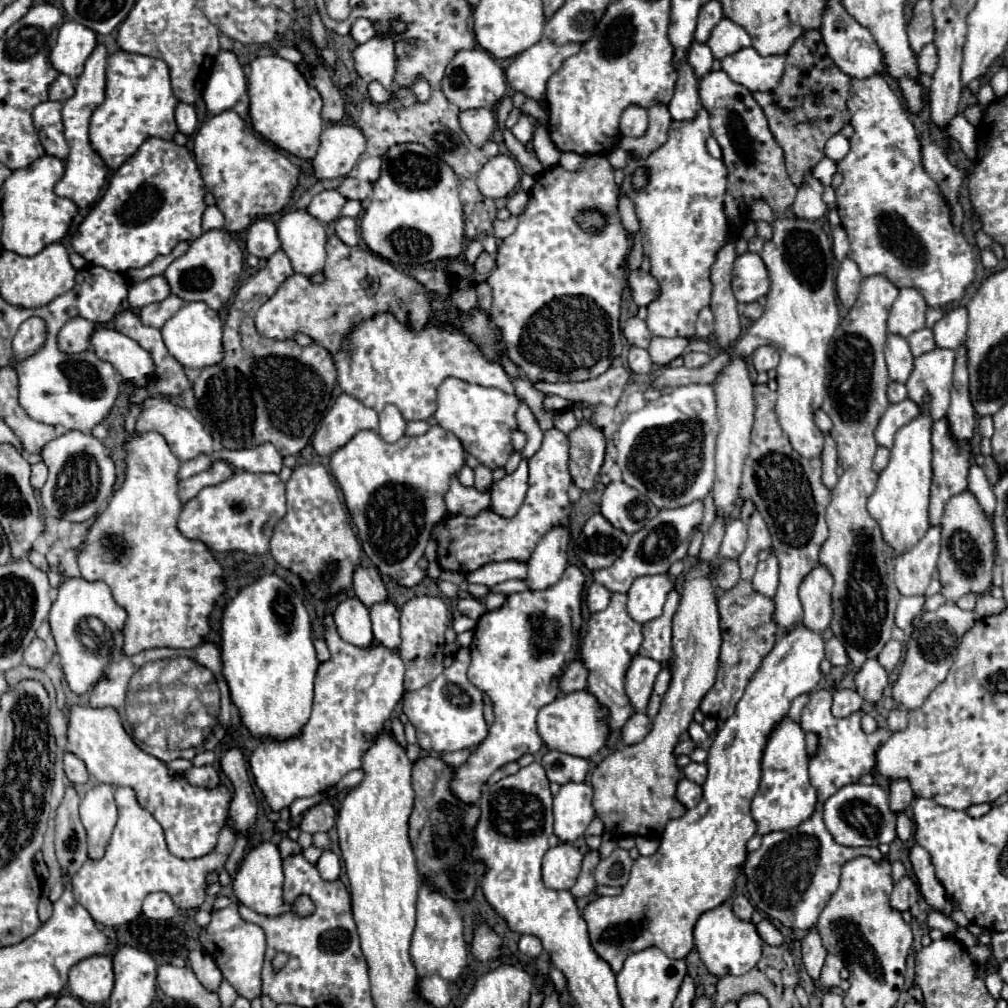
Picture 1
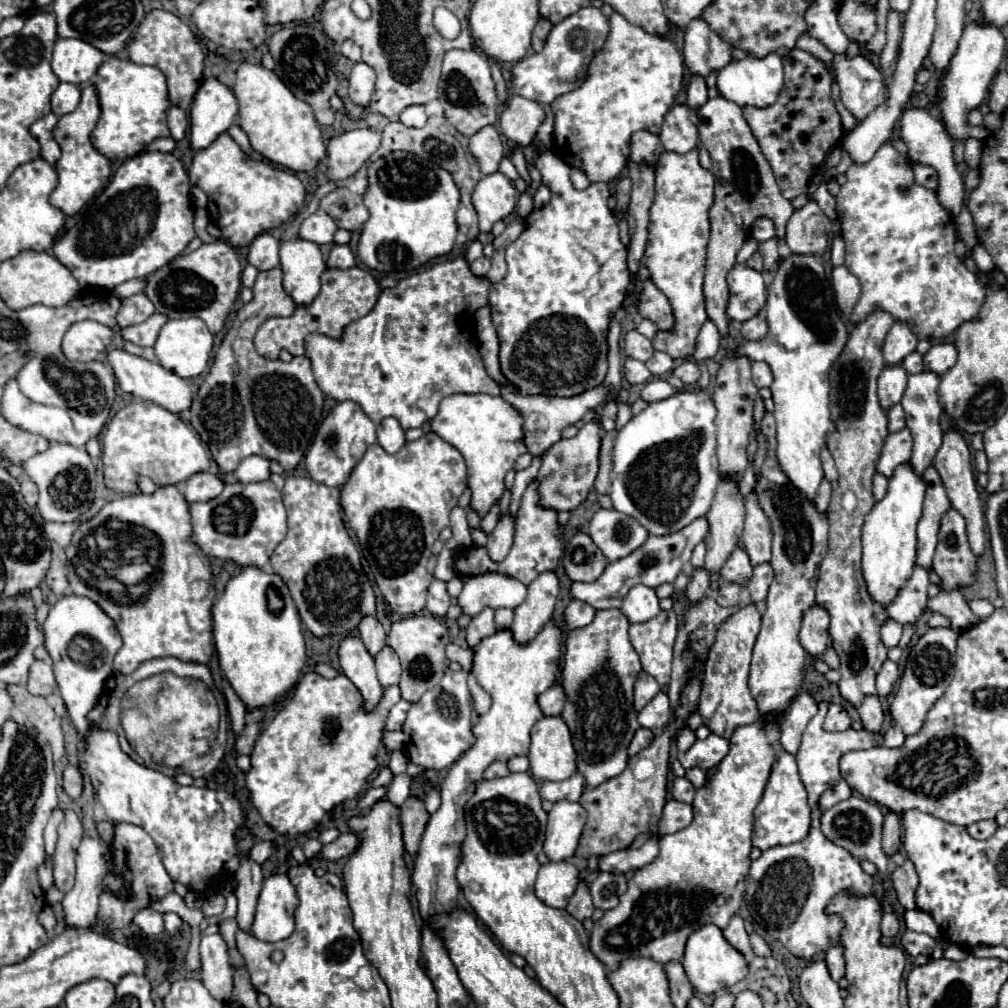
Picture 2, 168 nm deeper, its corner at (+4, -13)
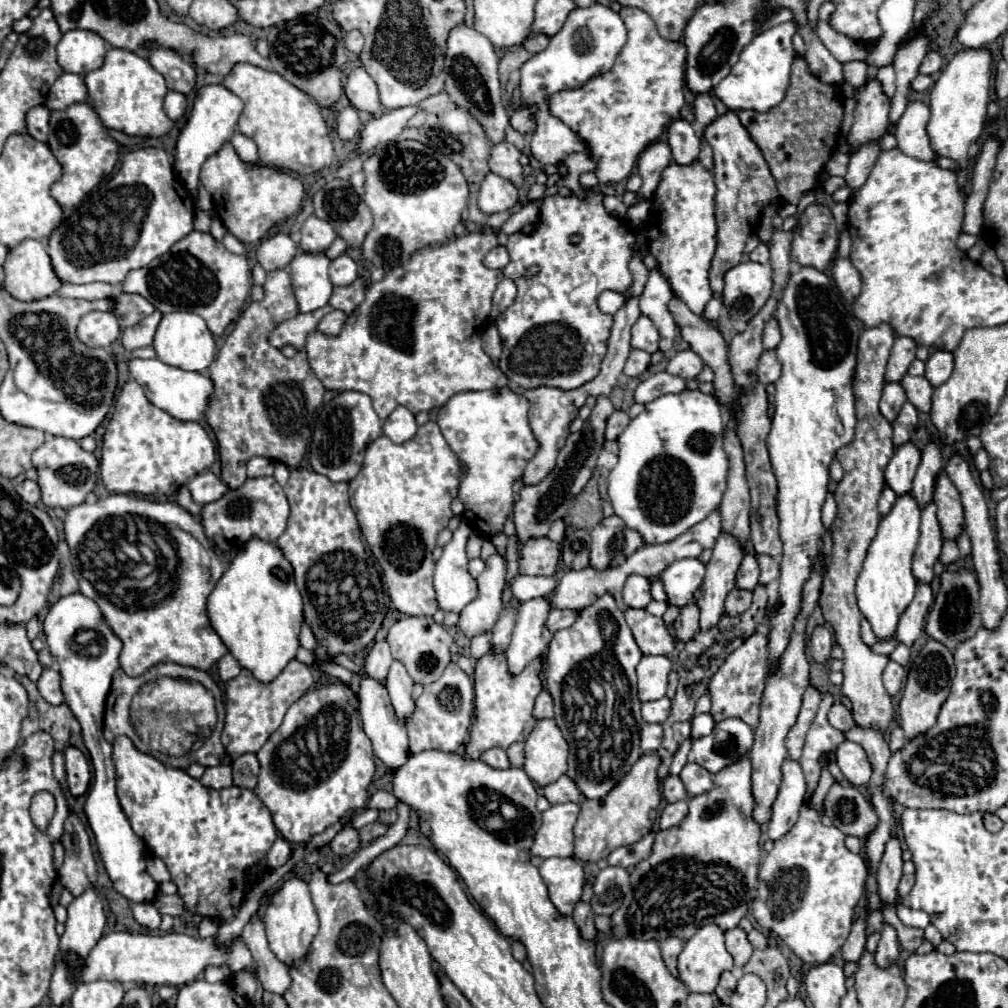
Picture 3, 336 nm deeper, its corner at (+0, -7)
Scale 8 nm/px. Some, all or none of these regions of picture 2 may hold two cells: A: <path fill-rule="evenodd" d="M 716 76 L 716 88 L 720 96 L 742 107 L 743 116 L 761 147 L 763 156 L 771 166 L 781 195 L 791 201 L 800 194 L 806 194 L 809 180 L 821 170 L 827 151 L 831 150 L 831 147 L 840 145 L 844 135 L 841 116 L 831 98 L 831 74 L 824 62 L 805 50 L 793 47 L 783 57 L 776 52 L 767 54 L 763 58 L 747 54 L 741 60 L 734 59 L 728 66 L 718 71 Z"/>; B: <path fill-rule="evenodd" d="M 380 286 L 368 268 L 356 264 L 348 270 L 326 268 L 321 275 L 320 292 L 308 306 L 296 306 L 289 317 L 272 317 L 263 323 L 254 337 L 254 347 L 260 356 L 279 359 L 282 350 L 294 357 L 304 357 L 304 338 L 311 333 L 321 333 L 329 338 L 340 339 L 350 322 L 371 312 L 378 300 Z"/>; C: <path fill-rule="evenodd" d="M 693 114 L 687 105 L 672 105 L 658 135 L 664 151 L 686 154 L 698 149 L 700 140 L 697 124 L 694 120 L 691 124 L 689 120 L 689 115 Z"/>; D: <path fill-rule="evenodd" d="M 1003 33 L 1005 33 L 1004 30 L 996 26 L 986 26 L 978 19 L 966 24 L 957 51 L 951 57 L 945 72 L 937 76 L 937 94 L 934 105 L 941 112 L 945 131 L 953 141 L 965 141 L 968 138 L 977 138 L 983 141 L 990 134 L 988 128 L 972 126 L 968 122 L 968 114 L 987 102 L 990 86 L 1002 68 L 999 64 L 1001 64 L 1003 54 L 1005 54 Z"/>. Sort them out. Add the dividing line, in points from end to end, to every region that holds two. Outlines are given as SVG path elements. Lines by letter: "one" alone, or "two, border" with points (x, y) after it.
A: two, border (782, 57), (783, 87), (776, 100), (765, 107), (742, 107)
B: one
C: one
D: one

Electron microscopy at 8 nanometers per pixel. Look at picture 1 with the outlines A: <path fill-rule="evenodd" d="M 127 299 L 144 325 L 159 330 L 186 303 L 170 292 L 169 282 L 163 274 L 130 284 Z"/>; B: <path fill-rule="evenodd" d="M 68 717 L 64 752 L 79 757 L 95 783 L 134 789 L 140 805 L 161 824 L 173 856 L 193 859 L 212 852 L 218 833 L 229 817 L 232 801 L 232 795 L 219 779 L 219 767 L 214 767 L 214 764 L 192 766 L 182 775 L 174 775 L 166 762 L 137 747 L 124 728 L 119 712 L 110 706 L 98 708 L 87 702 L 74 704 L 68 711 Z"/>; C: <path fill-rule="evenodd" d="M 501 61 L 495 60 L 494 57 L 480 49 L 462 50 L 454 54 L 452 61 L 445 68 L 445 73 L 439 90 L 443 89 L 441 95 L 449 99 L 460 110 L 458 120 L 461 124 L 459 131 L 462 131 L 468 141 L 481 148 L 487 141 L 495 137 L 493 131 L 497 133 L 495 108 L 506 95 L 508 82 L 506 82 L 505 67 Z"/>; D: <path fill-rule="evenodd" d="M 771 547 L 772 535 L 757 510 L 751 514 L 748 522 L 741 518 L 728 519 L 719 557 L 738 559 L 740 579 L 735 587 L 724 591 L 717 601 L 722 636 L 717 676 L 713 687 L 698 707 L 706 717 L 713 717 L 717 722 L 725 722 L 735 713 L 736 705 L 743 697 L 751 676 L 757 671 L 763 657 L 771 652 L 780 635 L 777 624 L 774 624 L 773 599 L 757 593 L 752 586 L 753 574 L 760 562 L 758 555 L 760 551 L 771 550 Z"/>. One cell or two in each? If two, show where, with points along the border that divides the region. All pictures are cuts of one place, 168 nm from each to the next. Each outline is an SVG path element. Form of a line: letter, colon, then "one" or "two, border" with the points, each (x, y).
A: two, border (172, 294), (169, 294), (163, 300), (145, 304), (137, 311)
B: two, border (180, 775), (191, 784), (203, 788), (214, 788), (222, 784)
C: two, border (460, 111), (465, 108), (478, 107), (489, 108), (494, 111)
D: two, border (746, 522), (747, 539), (738, 558)

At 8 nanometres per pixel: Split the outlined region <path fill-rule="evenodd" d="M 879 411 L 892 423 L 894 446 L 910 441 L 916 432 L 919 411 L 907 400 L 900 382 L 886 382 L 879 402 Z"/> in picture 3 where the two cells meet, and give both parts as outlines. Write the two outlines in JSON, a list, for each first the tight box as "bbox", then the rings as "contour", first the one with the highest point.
[{"bbox":[879,382,908,423],"contour":[[[886,382],[879,402],[879,411],[890,423],[895,421],[902,405],[908,402],[905,389],[900,382]]]},{"bbox":[892,402,919,446],"contour":[[[905,402],[892,422],[892,439],[894,446],[900,446],[905,441],[910,441],[916,432],[919,411],[910,402]]]}]

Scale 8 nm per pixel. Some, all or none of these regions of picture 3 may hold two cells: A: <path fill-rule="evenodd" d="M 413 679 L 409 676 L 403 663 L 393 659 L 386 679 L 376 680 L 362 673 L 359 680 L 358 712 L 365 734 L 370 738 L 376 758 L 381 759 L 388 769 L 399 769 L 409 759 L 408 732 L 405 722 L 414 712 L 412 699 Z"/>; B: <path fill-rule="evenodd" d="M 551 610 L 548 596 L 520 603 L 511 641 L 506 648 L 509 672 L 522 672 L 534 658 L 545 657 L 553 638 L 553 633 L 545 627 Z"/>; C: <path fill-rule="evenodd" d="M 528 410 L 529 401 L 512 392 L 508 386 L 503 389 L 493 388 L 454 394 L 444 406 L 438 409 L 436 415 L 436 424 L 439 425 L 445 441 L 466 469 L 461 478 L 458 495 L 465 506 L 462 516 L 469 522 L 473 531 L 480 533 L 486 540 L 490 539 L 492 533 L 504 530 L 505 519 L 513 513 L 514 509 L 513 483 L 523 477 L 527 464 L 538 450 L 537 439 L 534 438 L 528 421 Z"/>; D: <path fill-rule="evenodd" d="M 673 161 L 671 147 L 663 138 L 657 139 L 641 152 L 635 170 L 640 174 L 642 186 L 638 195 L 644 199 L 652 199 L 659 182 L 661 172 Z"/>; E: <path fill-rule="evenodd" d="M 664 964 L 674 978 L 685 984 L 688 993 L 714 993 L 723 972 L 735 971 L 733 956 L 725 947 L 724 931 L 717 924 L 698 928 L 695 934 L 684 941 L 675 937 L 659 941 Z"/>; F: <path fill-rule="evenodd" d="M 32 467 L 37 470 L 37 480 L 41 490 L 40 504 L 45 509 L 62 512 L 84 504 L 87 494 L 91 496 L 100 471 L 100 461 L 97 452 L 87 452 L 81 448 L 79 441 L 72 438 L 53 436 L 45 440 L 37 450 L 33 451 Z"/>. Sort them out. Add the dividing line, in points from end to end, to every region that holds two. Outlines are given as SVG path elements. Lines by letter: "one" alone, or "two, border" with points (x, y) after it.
A: two, border (384, 681), (383, 683), (393, 710), (404, 722)
B: one
C: one
D: one
E: two, border (684, 941), (677, 957), (678, 979)
F: one

